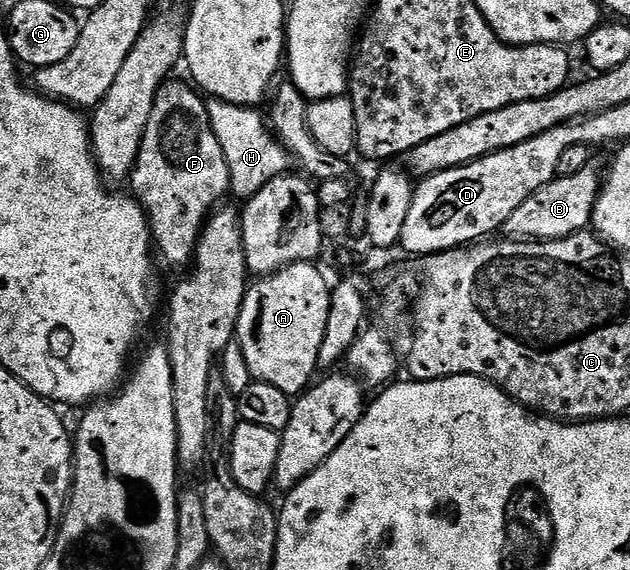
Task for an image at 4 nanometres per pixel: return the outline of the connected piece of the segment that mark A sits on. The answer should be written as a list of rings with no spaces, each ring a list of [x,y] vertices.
[[[314,262],[294,263],[281,269],[276,275],[260,278],[256,287],[255,284],[248,286],[239,314],[237,342],[245,353],[245,359],[249,361],[252,376],[260,383],[277,385],[277,389],[292,397],[302,395],[312,386],[316,378],[315,371],[319,367],[321,343],[325,341],[325,329],[329,325],[332,288],[329,283],[327,287],[326,277],[315,266]]]

